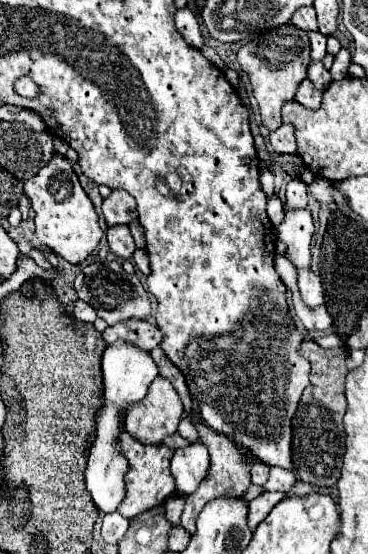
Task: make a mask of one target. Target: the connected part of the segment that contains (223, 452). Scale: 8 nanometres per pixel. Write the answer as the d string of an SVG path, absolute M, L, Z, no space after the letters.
M190 415L190 419L198 427L200 437L202 437L202 443L210 451L210 473L202 481L202 485L192 495L186 497L186 507L184 507L182 523L180 523L190 535L194 535L194 531L196 531L196 517L204 509L206 503L210 503L212 499L218 499L218 497L226 497L228 493L232 493L232 497L242 497L246 493L246 489L250 485L250 465L244 465L244 455L242 455L240 447L234 445L232 439L222 437L216 431L212 431L210 427L206 427L202 421L198 421L198 415Z

